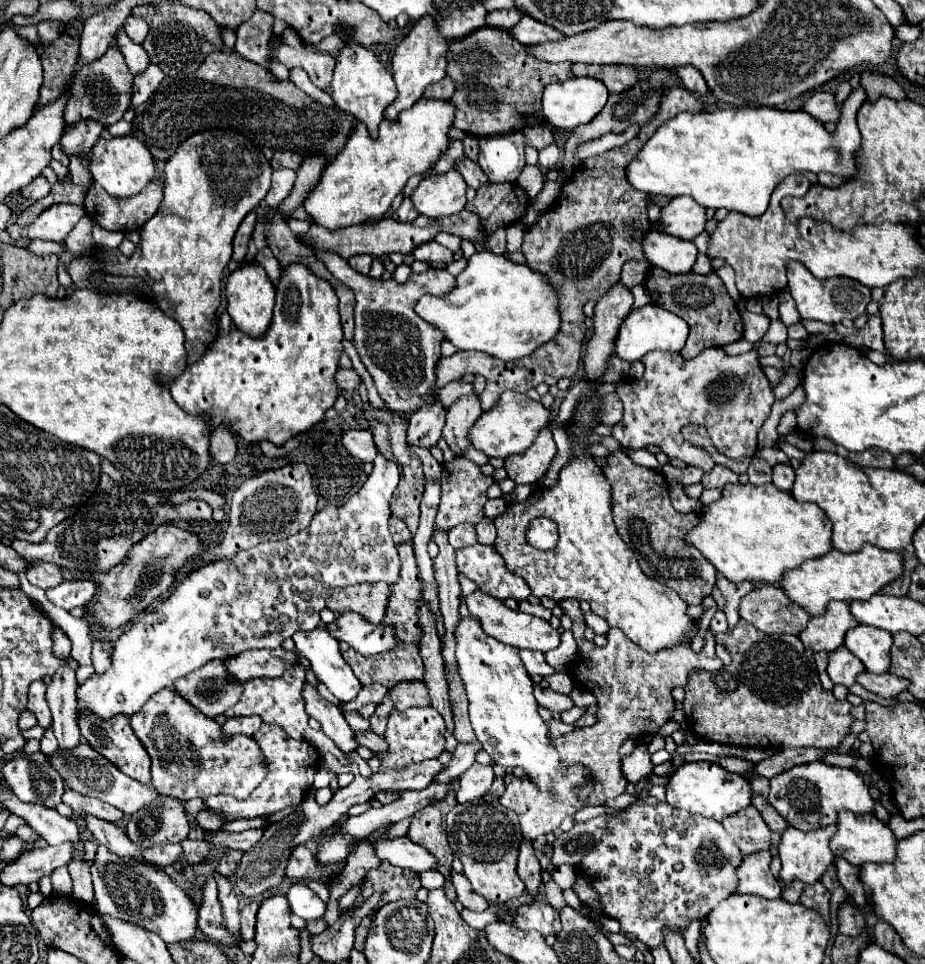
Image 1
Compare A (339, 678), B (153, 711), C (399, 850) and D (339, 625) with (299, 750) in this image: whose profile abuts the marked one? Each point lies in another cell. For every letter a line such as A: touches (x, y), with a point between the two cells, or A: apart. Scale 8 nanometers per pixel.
A: apart
B: touches (256, 786)
C: apart
D: apart

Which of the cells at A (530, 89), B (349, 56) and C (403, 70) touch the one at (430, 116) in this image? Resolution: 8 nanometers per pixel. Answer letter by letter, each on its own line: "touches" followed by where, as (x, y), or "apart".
A: touches (456, 110)
B: touches (366, 130)
C: touches (403, 110)

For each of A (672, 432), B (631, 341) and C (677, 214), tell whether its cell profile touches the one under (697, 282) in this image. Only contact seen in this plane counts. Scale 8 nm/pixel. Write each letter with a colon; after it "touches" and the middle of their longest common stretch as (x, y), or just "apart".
A: touches (699, 353)
B: touches (676, 315)
C: apart

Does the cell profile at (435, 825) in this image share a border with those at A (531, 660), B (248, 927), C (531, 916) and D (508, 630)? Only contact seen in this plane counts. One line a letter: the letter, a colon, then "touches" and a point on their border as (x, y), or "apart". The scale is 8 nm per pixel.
A: apart
B: apart
C: apart
D: apart

